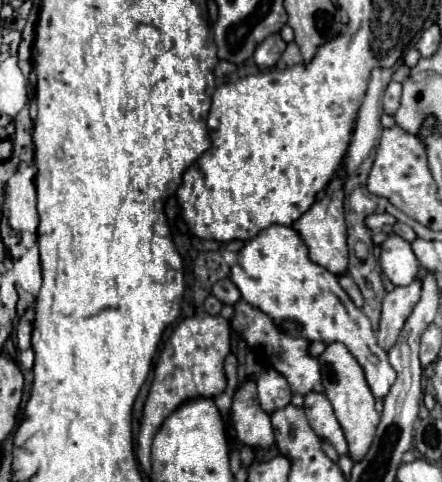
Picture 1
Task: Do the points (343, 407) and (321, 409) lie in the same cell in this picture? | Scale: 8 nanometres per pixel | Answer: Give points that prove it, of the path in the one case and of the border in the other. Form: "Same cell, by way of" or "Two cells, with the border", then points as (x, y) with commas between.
Two cells, with the border (324, 393), (326, 398), (332, 403), (334, 414), (344, 431), (344, 436), (348, 443), (347, 454)

